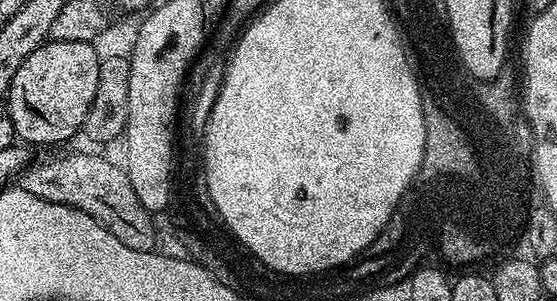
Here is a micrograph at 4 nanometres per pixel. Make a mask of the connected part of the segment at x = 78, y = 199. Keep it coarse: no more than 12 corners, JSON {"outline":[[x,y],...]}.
{"outline":[[92,152],[33,159],[18,186],[153,251],[153,213]]}

